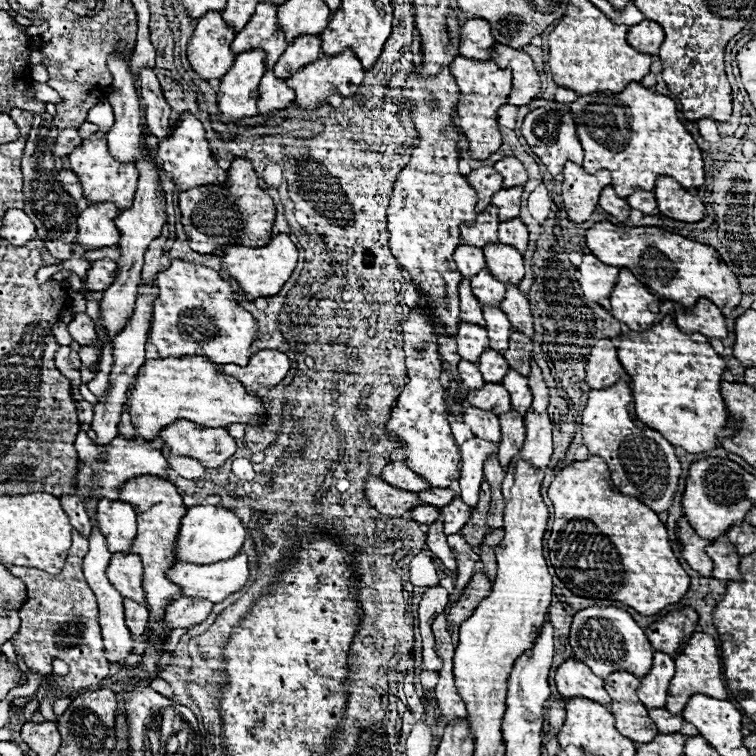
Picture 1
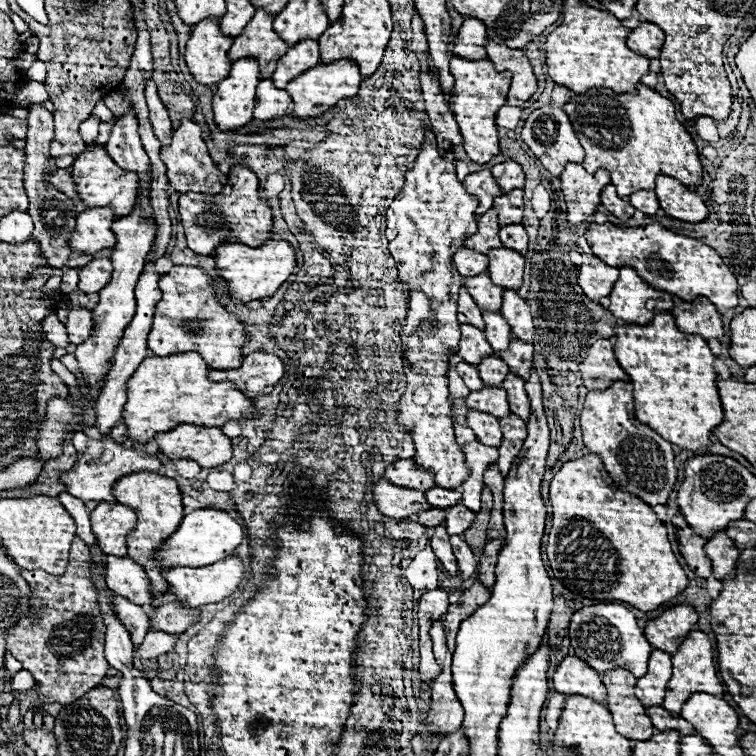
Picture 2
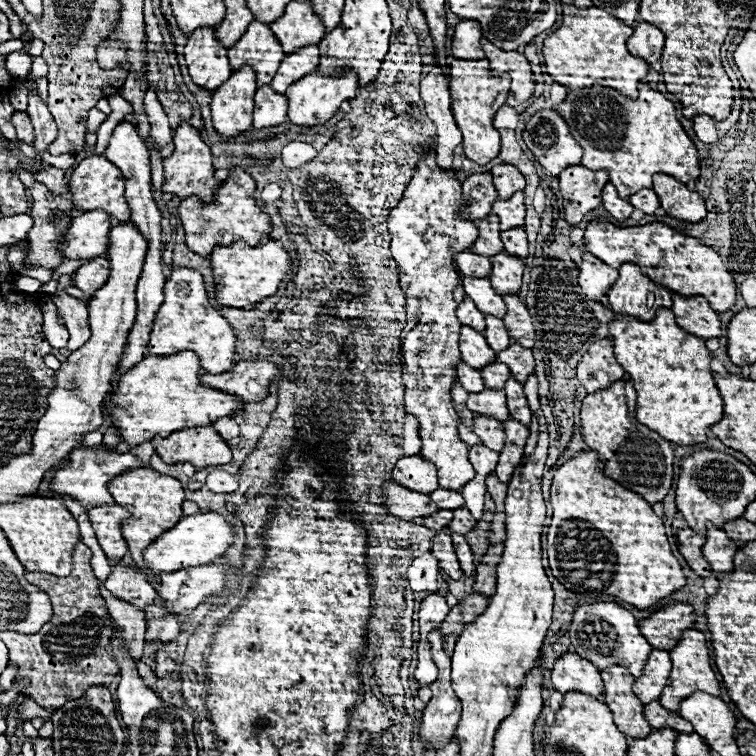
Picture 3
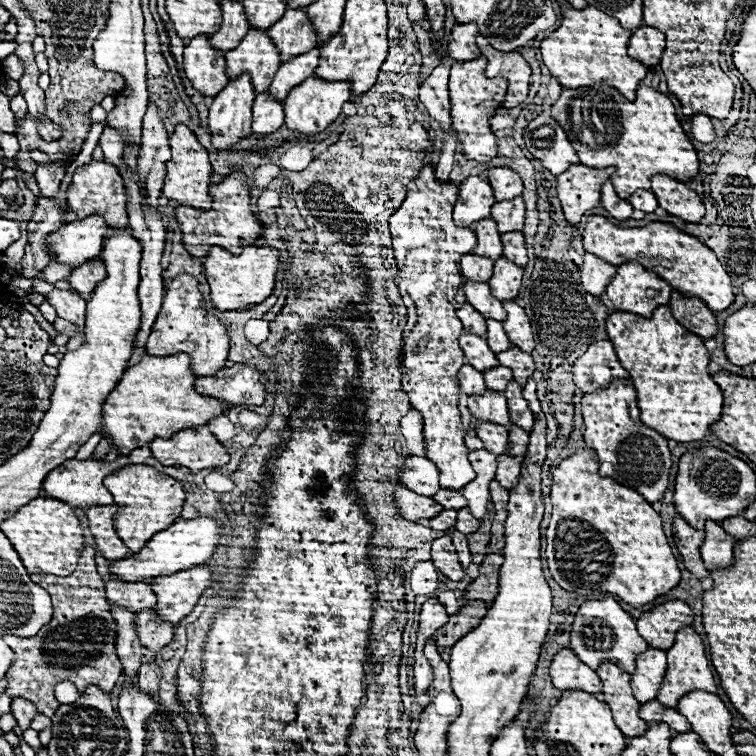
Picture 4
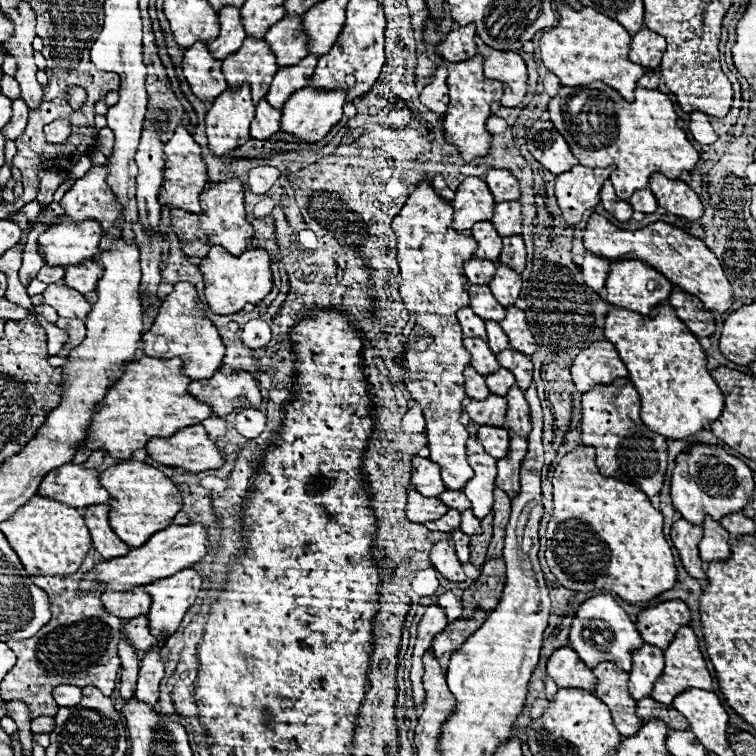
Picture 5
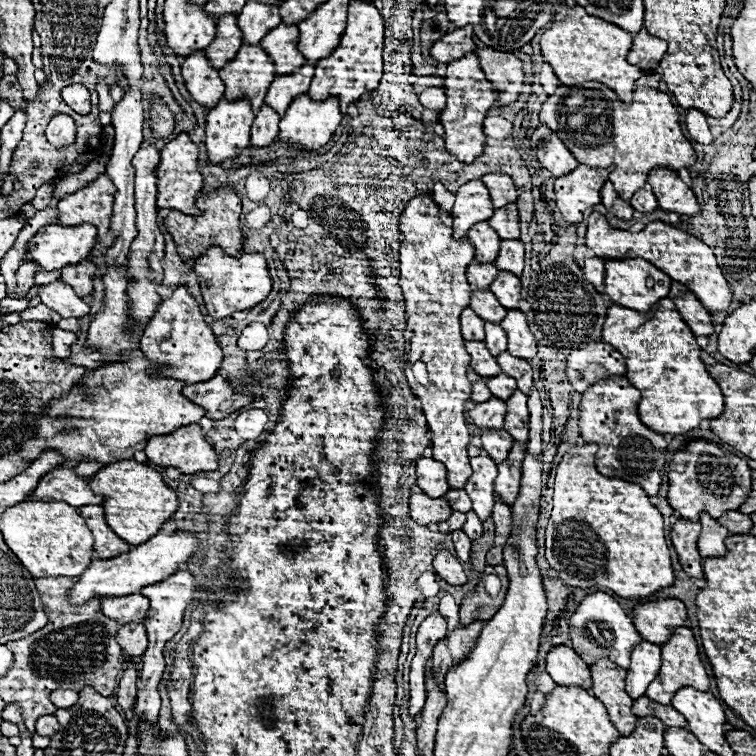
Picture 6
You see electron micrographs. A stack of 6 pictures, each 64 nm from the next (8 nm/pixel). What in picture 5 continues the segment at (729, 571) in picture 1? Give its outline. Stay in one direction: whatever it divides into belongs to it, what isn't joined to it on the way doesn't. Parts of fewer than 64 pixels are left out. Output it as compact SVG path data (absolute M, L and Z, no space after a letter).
M710 516L704 518L702 526L704 526L704 534L702 534L702 540L698 544L700 558L704 562L728 560L728 556L730 556L730 546L728 546L730 534L720 526L720 522L712 520Z

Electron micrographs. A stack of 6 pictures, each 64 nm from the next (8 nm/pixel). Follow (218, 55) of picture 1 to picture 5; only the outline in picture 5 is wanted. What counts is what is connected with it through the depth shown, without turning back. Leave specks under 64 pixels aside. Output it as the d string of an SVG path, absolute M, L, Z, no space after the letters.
M196 42L184 52L182 70L198 100L212 102L216 96L220 96L220 92L224 92L224 88L228 88L220 66L222 62L212 58L204 42Z

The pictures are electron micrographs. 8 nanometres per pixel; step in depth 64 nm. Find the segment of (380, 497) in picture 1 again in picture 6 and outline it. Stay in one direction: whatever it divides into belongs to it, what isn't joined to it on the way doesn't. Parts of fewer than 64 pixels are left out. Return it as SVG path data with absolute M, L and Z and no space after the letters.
M414 492L410 496L410 516L420 522L420 524L432 524L432 522L440 522L446 520L454 510L450 508L448 500L440 498L440 500L432 500L430 496L424 496L422 492Z

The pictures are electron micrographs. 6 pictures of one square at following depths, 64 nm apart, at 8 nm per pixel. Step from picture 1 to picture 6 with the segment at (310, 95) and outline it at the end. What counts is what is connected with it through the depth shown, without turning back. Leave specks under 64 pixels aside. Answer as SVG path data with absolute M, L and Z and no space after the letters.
M308 94L298 96L286 110L286 116L280 120L278 140L286 146L320 150L324 148L336 128L342 122L338 108L338 98L328 98L318 104L308 98Z

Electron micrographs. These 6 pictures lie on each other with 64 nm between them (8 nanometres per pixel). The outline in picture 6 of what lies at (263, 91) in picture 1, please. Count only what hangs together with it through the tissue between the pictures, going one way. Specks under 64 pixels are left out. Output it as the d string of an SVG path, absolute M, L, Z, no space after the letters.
M262 106L260 112L256 114L254 124L252 124L252 130L250 130L250 144L254 148L270 146L276 140L278 122L280 122L280 116L272 108Z

